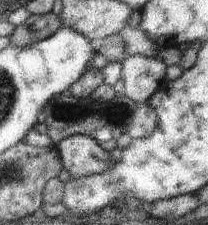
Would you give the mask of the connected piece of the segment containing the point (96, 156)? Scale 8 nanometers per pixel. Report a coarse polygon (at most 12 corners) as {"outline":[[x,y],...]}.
{"outline":[[75,134],[55,145],[73,180],[113,161],[100,139]]}

